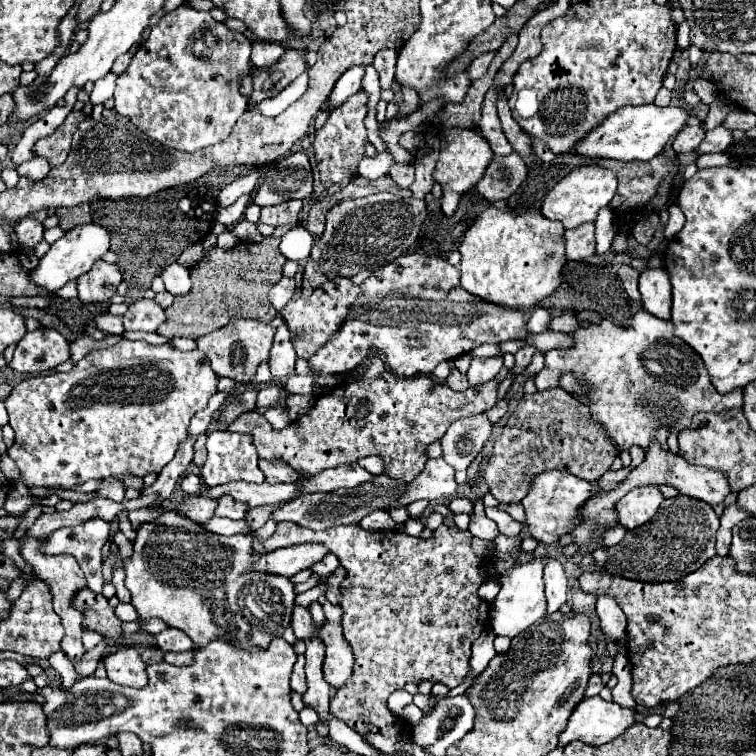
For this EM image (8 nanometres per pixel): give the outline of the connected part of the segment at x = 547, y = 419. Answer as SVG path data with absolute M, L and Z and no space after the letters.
M562 388L524 394L508 418L494 452L486 464L486 482L498 502L520 502L532 486L536 474L546 470L566 470L582 480L596 482L610 470L616 448L610 444L602 424L594 422L588 410Z

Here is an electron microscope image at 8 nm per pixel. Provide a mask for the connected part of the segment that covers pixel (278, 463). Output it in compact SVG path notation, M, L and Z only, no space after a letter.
M258 460L260 470L266 476L268 484L278 484L278 482L296 482L296 472L282 460Z

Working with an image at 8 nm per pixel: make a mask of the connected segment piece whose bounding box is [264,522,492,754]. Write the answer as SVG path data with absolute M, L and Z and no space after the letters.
M280 522L274 536L264 542L264 548L276 550L282 546L306 542L326 544L326 548L330 548L330 552L336 554L340 564L348 570L344 582L340 584L340 606L344 610L344 638L354 652L354 670L350 680L330 698L330 712L356 730L362 738L366 738L366 742L376 750L384 754L402 754L404 750L396 744L402 742L402 738L408 734L408 730L404 730L408 722L388 710L386 698L394 690L404 688L406 682L420 684L422 680L428 680L432 684L440 682L448 688L454 688L466 678L470 672L470 646L480 636L482 628L488 628L488 604L478 598L478 588L488 580L486 568L492 566L492 560L472 552L472 534L468 530L464 532L446 524L434 530L432 538L422 540L396 530L368 532L354 524L314 532L290 522Z

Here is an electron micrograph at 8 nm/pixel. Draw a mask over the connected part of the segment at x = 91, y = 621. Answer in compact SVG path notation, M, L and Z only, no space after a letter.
M84 588L74 598L74 606L84 616L84 630L100 632L102 636L120 638L120 620L114 614L114 608L108 604L108 600L102 594L94 594L90 588Z

